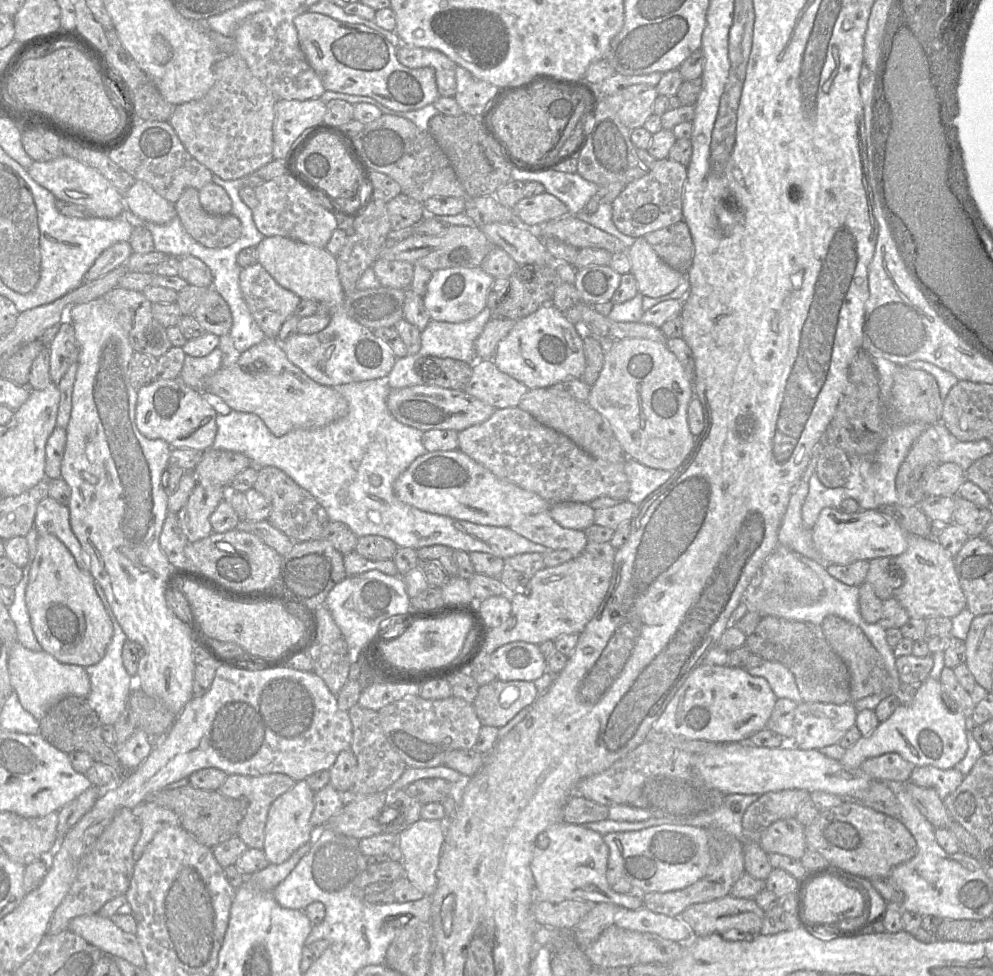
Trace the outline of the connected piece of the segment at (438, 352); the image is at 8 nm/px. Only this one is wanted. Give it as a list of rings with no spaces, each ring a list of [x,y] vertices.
[[[490,308],[479,313],[475,318],[461,323],[430,321],[420,333],[421,348],[414,355],[451,358],[473,365],[477,361],[474,344],[485,325],[492,318]]]

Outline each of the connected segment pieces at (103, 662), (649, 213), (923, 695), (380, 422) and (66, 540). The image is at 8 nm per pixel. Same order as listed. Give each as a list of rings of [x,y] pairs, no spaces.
[[[96,580],[94,581],[94,587],[112,621],[113,636],[107,646],[104,657],[97,664],[85,667],[91,684],[90,693],[86,700],[91,708],[97,713],[102,725],[114,725],[127,707],[128,697],[134,689],[136,682],[135,678],[131,677],[126,671],[122,660],[122,648],[128,637],[116,619],[102,587]]]
[[[669,158],[656,160],[653,168],[643,177],[628,183],[611,203],[612,221],[617,229],[630,237],[640,238],[645,235],[683,221],[682,200],[687,178],[687,167]]]
[[[930,676],[918,685],[911,705],[900,705],[870,736],[859,739],[846,749],[840,763],[847,769],[859,769],[868,758],[897,753],[916,767],[954,768],[967,752],[966,717],[955,709],[950,711],[943,700],[940,682]]]
[[[387,377],[340,385],[334,389],[347,401],[348,413],[323,428],[296,429],[282,437],[275,437],[259,416],[232,410],[228,415],[217,414],[217,433],[211,448],[242,453],[255,467],[272,466],[280,469],[317,500],[330,521],[344,523],[358,538],[378,535],[392,540],[397,547],[419,549],[444,545],[467,553],[489,553],[504,560],[523,553],[547,554],[552,551],[517,534],[509,527],[479,525],[432,514],[399,500],[394,493],[393,485],[416,458],[428,452],[421,442],[424,432],[398,422],[391,415],[387,407],[387,398],[391,391]]]
[[[50,496],[42,499],[36,509],[34,527],[39,535],[52,534],[69,549],[77,566],[90,572],[90,560],[71,529],[68,505],[62,505]]]

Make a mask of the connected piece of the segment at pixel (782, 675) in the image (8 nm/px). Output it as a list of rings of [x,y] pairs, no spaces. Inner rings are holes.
[[[764,660],[761,666],[747,671],[752,676],[765,678],[778,698],[788,698],[797,704],[803,702],[793,673],[783,664]]]

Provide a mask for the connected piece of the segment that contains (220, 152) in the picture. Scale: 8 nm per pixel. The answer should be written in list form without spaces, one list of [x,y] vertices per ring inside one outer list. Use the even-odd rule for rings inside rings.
[[[237,53],[223,55],[215,66],[215,83],[200,99],[176,105],[169,118],[189,154],[223,180],[247,177],[273,160],[273,124],[277,98],[255,77]]]

